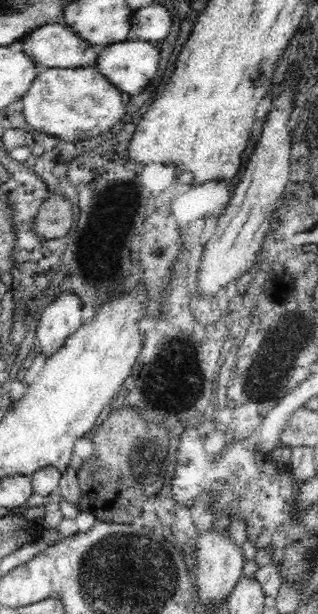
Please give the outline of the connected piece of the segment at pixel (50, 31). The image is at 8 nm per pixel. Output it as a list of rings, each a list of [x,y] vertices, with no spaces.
[[[61,21],[29,32],[17,47],[29,55],[40,70],[95,67],[98,54],[97,48],[79,38]]]

